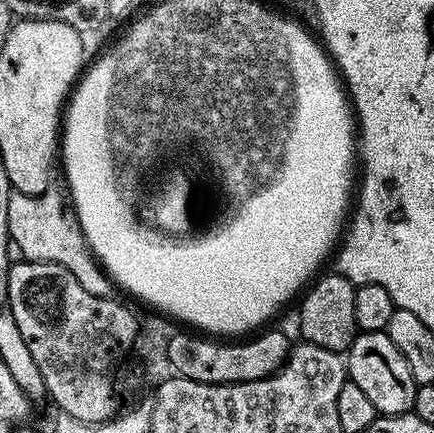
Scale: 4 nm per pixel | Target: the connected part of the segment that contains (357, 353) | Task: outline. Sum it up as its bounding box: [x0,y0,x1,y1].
[347,330,418,415]

